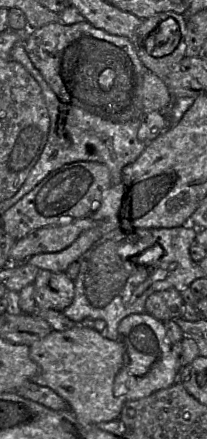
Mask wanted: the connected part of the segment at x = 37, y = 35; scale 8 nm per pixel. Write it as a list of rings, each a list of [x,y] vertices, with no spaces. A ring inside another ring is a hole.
[[[86,21],[70,25],[53,22],[38,29],[28,29],[23,46],[34,66],[62,102],[111,122],[142,119],[145,113],[142,104],[143,78],[147,70],[137,55],[132,39],[109,34]]]

